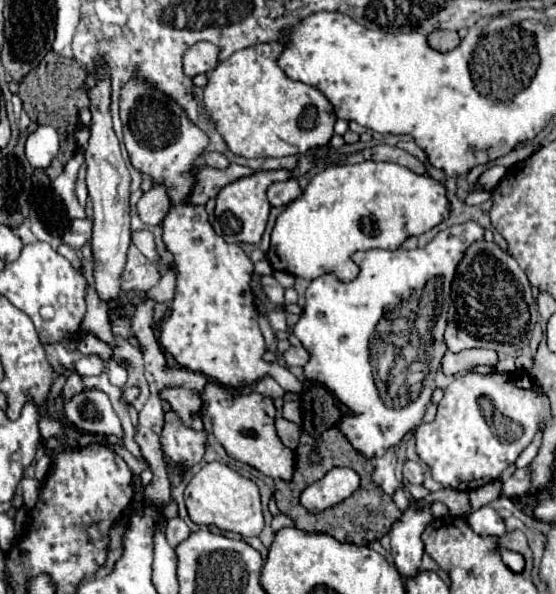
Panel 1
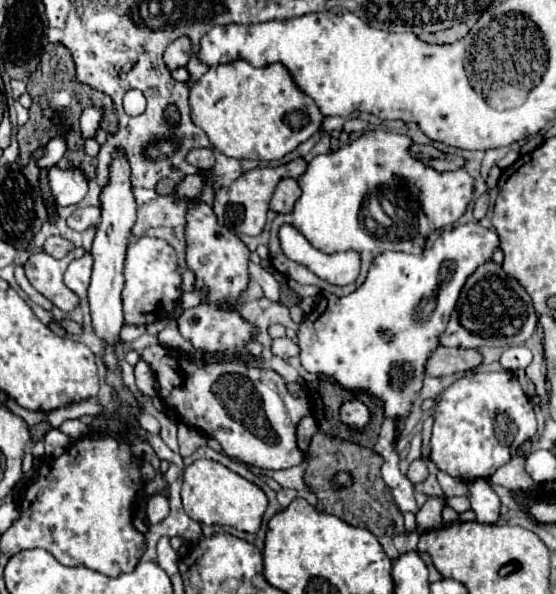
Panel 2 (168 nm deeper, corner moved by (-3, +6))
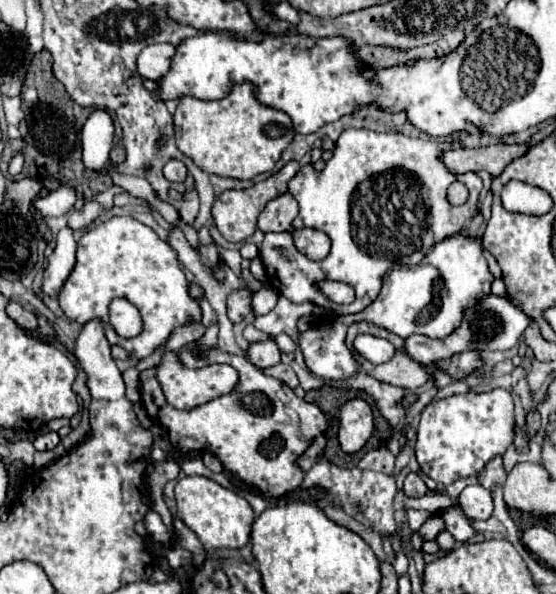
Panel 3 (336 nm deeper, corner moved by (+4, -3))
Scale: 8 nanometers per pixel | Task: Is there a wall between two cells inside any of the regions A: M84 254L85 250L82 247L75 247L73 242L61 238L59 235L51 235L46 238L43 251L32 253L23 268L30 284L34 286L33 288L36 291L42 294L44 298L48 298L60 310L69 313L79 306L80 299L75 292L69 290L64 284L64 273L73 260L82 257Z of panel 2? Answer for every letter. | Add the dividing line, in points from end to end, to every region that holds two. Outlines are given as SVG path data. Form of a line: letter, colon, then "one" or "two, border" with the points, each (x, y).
A: two, border (75, 248), (60, 258), (53, 257), (42, 251)

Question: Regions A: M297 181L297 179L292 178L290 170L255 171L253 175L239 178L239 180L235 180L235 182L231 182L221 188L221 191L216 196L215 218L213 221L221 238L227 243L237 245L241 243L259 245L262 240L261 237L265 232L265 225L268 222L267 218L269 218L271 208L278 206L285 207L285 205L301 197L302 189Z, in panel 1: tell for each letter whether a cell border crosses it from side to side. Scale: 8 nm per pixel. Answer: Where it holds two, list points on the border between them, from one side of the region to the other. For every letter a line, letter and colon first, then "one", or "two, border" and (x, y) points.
A: two, border (291, 178), (274, 181), (267, 188), (266, 198), (271, 207)

